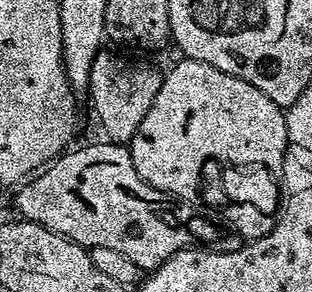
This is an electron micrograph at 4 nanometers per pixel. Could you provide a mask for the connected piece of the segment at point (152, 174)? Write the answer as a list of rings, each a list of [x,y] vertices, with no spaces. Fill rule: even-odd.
[[[180,59],[172,70],[164,73],[162,87],[158,87],[158,95],[154,95],[154,103],[150,103],[150,111],[146,111],[142,127],[138,127],[132,136],[132,165],[142,180],[150,183],[150,187],[193,207],[202,207],[205,217],[219,219],[221,222],[240,217],[246,228],[256,229],[260,225],[259,207],[244,205],[240,198],[252,193],[251,187],[244,185],[244,169],[265,169],[274,175],[282,174],[282,159],[290,143],[284,114],[285,110],[266,99],[258,87],[234,75],[226,75],[226,71],[218,71],[218,67],[210,67],[210,63]],[[227,177],[232,180],[232,193],[236,196],[233,201],[228,198],[226,190],[220,189],[220,181]]]

